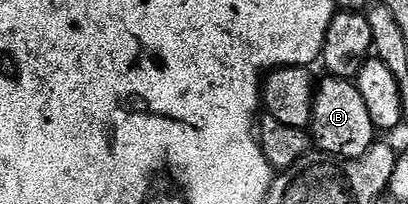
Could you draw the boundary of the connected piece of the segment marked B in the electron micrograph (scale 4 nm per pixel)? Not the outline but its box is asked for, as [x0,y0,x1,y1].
[309,76,376,157]

